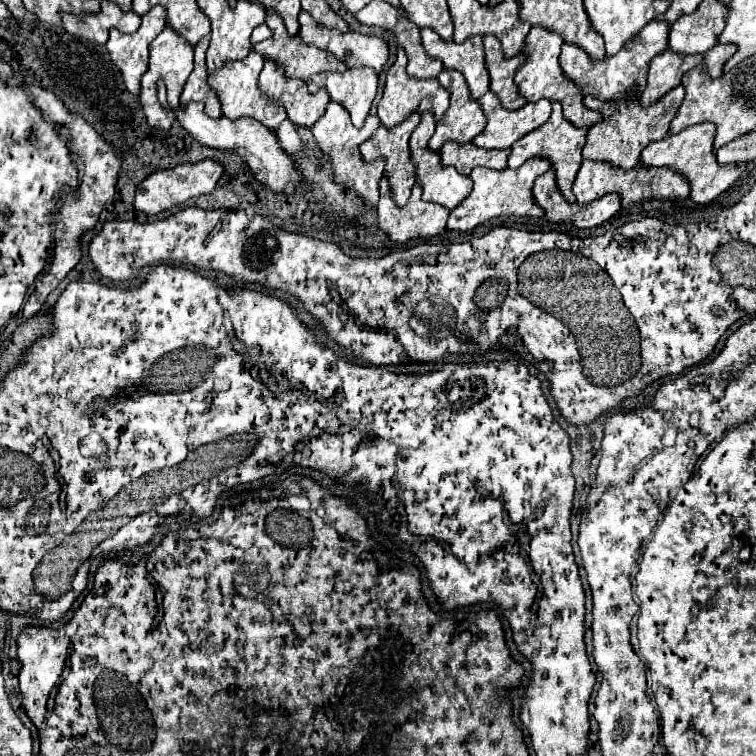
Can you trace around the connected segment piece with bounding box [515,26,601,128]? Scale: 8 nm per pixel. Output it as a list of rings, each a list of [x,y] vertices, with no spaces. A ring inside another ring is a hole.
[[[533,26],[527,36],[527,48],[523,52],[527,56],[527,60],[519,68],[519,72],[515,76],[515,84],[519,86],[519,94],[525,96],[529,102],[537,102],[541,98],[547,98],[551,102],[559,100],[563,104],[563,114],[571,124],[577,124],[579,128],[591,128],[593,124],[601,122],[601,114],[585,108],[581,88],[577,88],[577,84],[573,84],[573,80],[569,80],[561,72],[561,64],[559,64],[561,46],[563,46],[563,40],[561,40],[561,36],[557,36],[557,32],[549,32],[547,28]]]

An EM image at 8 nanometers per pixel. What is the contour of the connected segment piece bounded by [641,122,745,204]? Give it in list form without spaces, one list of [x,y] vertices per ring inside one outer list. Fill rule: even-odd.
[[[701,122],[697,126],[689,126],[681,130],[679,134],[667,134],[663,140],[657,140],[649,144],[641,154],[641,164],[645,166],[669,166],[683,174],[691,184],[691,198],[697,204],[707,204],[715,200],[721,192],[725,192],[745,170],[745,164],[729,164],[721,166],[713,152],[713,136],[715,136],[715,124]]]

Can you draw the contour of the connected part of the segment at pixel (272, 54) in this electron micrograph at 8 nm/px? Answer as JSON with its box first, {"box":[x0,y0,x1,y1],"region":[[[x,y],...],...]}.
{"box":[253,12,347,80],"region":[[[267,12],[265,22],[275,34],[269,40],[257,42],[253,50],[265,58],[277,60],[277,64],[285,68],[287,76],[297,76],[297,78],[307,80],[311,74],[317,74],[317,72],[325,72],[325,70],[345,72],[347,70],[347,64],[343,60],[329,56],[329,52],[321,52],[321,48],[313,48],[305,44],[303,40],[299,40],[299,34],[289,36],[277,12]]]}

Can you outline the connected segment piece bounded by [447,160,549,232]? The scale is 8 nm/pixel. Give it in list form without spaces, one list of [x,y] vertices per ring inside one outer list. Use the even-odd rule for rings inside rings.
[[[527,160],[517,170],[505,168],[496,171],[483,167],[474,168],[469,175],[473,180],[473,192],[451,212],[447,228],[465,232],[497,216],[543,216],[543,208],[539,208],[533,200],[533,182],[547,170],[549,170],[549,160]]]

